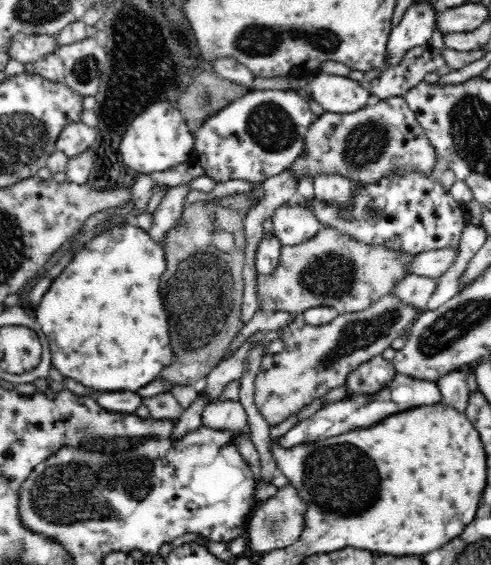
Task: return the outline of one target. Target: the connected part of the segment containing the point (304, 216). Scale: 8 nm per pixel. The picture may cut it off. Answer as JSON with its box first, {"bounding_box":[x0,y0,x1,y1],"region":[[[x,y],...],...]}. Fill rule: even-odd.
{"bounding_box":[271,202,321,246],"region":[[[292,202],[278,207],[271,217],[275,235],[282,246],[298,245],[308,241],[321,229],[312,213]]]}

